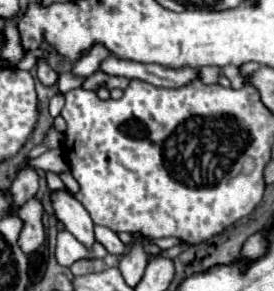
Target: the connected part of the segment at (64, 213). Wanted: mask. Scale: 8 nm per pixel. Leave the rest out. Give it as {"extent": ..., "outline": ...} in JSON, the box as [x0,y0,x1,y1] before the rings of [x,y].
{"extent":[51,191,95,247],"outline":[[[69,191],[55,193],[51,195],[51,199],[53,199],[53,209],[57,217],[63,221],[65,229],[73,237],[77,237],[85,247],[91,247],[95,243],[95,235],[93,235],[93,221],[87,209]]]}

